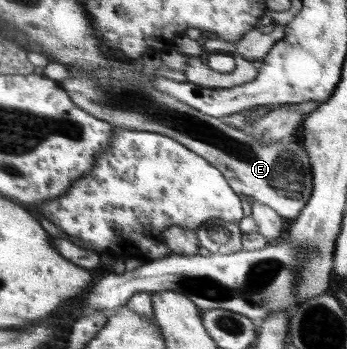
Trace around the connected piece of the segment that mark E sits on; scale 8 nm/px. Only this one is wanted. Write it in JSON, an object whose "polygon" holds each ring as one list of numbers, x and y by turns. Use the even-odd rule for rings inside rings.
{"polygon":[[66,78,60,84,66,85,66,89,70,89,70,97,74,97,74,101,78,101,78,105,82,105,82,110,86,109,86,113,92,114,96,118,105,119,117,128,151,130,154,133,167,134,181,142,182,145,189,147,194,153,201,154,203,158,207,158,214,166,217,166,238,193,242,193,249,200,255,199,265,203,282,217,296,219,301,215,302,209,305,208,312,195,313,172,309,154,306,152,305,146,294,143,298,139,285,138,274,143,258,141,247,130,238,130,228,126,228,123,222,123,220,118,216,119,216,117,200,113,186,105,186,102,158,91,154,86,149,87,148,84,137,86,136,84,110,82,106,85,106,83,98,83,88,78]]}

